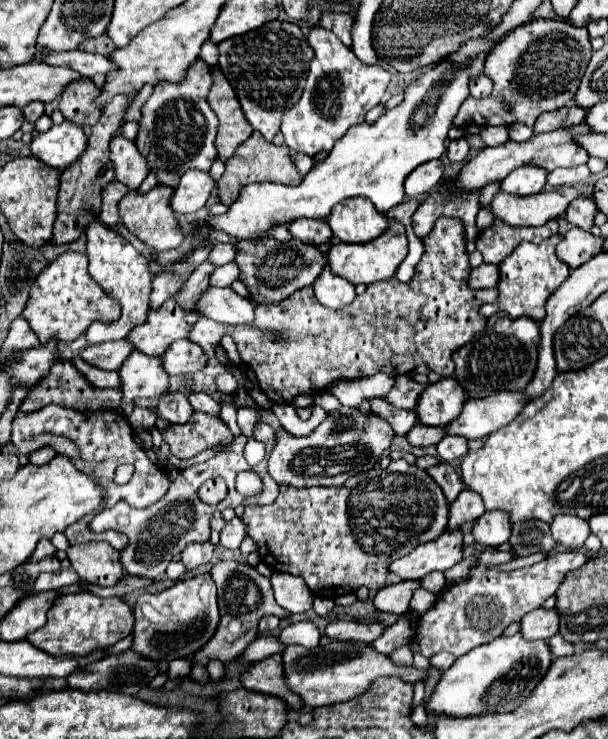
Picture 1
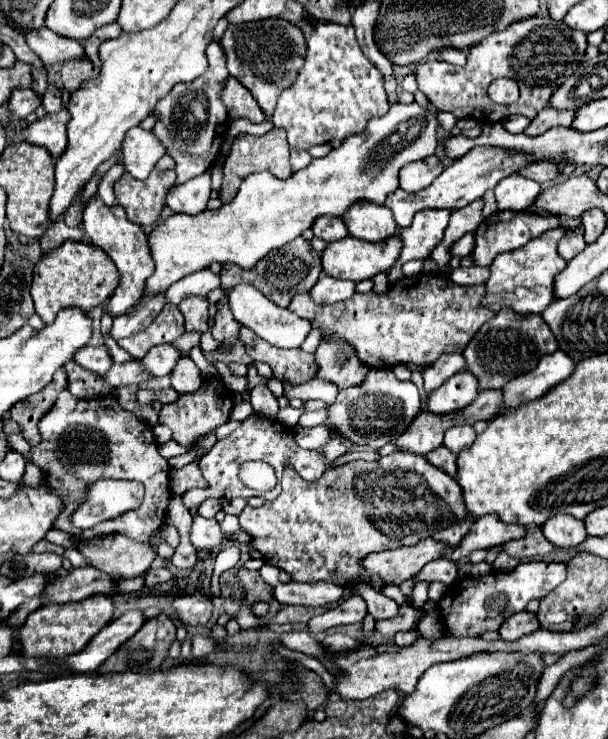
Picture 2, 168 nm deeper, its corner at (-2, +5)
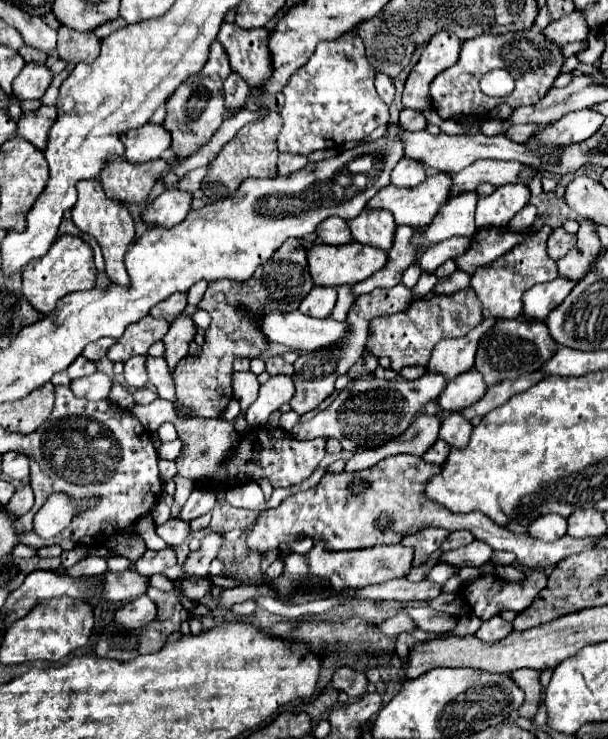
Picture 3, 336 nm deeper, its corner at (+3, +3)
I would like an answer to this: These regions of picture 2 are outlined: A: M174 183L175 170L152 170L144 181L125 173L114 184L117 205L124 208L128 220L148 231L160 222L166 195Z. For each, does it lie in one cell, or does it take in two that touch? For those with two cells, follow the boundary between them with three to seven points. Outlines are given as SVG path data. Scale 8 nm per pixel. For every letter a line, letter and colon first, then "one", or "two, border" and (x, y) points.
A: one

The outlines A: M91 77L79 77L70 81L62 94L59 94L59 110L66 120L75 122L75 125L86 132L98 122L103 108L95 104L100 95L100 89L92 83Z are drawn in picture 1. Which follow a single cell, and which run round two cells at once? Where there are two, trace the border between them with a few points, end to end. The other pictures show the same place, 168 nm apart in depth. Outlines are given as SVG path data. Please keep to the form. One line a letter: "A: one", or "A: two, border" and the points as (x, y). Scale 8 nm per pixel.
A: one

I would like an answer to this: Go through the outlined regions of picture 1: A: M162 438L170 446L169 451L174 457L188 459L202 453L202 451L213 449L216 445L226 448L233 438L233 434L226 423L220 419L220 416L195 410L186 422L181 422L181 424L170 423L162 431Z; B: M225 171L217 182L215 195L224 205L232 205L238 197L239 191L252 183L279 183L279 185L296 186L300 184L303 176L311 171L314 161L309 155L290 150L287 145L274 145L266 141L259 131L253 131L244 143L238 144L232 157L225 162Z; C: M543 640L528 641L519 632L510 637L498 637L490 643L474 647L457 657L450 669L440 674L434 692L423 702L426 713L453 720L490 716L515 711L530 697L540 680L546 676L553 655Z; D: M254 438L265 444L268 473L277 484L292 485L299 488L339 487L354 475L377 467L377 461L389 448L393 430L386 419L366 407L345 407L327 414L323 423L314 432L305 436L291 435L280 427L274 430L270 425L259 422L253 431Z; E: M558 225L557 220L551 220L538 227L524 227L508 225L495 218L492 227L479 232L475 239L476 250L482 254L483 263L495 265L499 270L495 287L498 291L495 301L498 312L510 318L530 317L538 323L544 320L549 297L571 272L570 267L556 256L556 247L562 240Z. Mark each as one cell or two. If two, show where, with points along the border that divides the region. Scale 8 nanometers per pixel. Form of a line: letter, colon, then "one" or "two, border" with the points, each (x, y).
A: one
B: two, border (291, 150), (289, 153), (291, 160), (302, 176)
C: one
D: two, border (277, 431), (274, 446), (268, 456)
E: two, border (557, 233), (555, 232), (538, 243), (523, 241), (497, 266)

